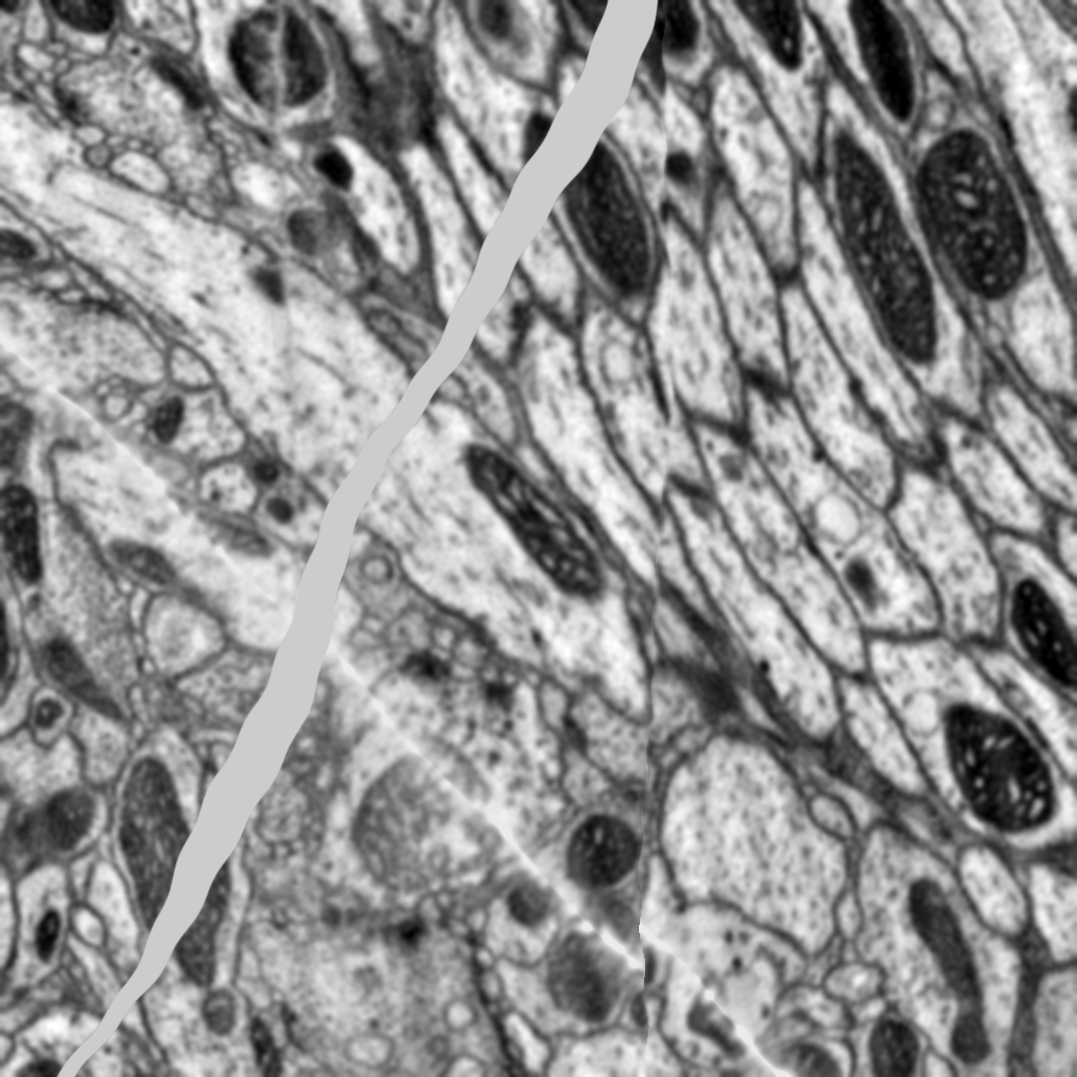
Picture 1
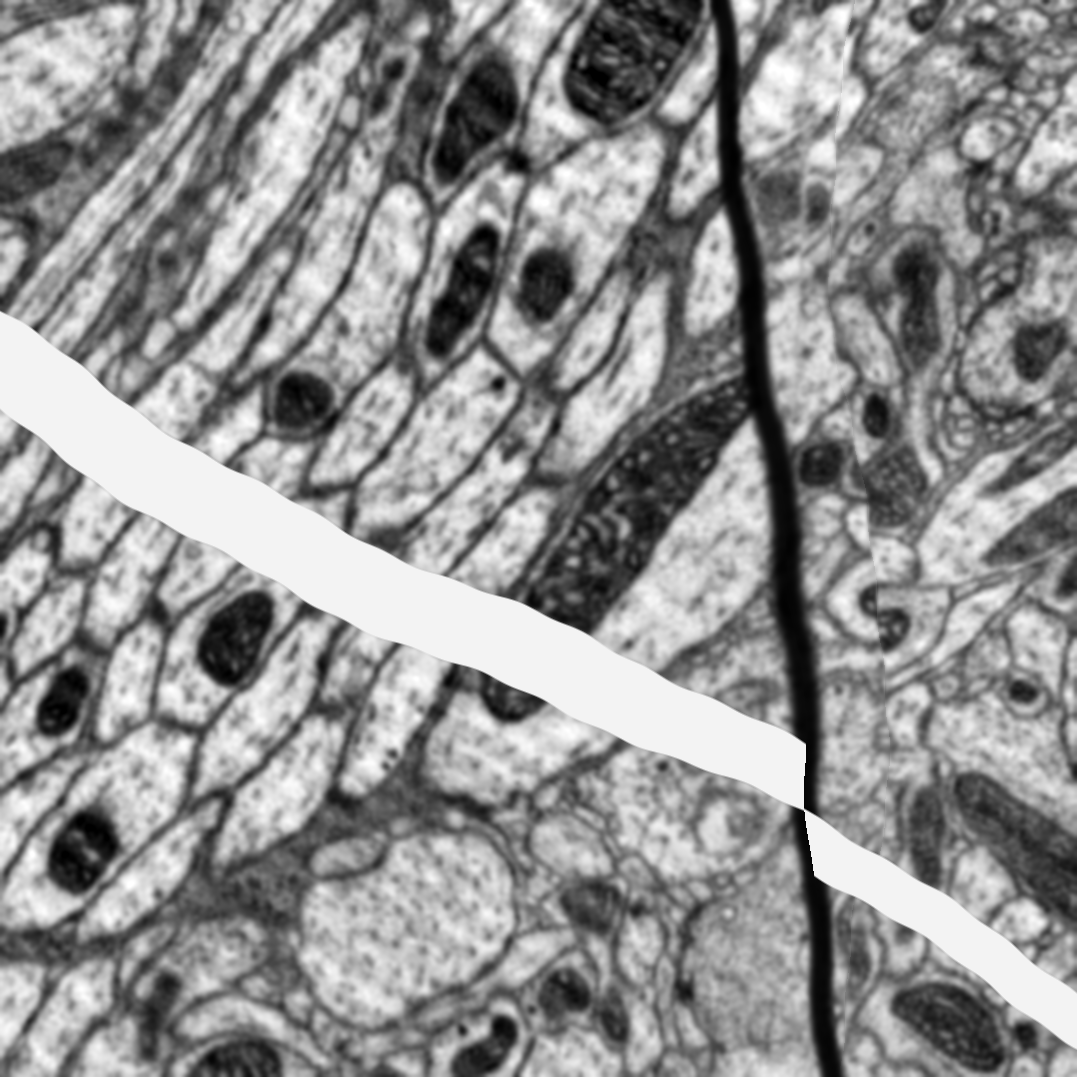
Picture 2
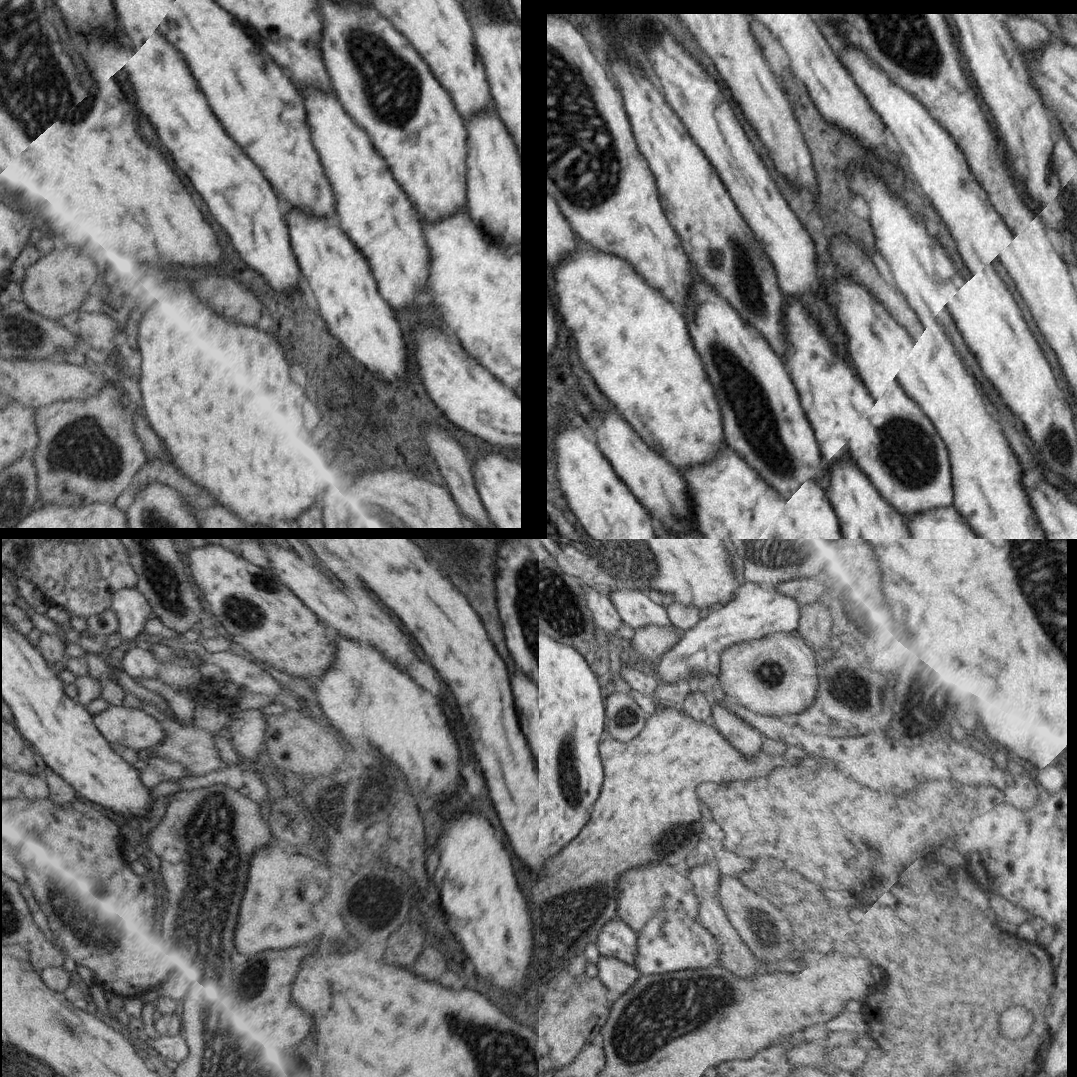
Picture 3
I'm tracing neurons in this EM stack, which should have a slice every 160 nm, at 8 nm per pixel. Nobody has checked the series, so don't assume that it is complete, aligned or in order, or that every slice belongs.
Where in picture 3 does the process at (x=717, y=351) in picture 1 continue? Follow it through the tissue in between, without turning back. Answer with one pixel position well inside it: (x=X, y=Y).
(x=790, y=526)

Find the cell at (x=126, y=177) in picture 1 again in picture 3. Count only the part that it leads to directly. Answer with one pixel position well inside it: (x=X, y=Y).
(x=123, y=726)

